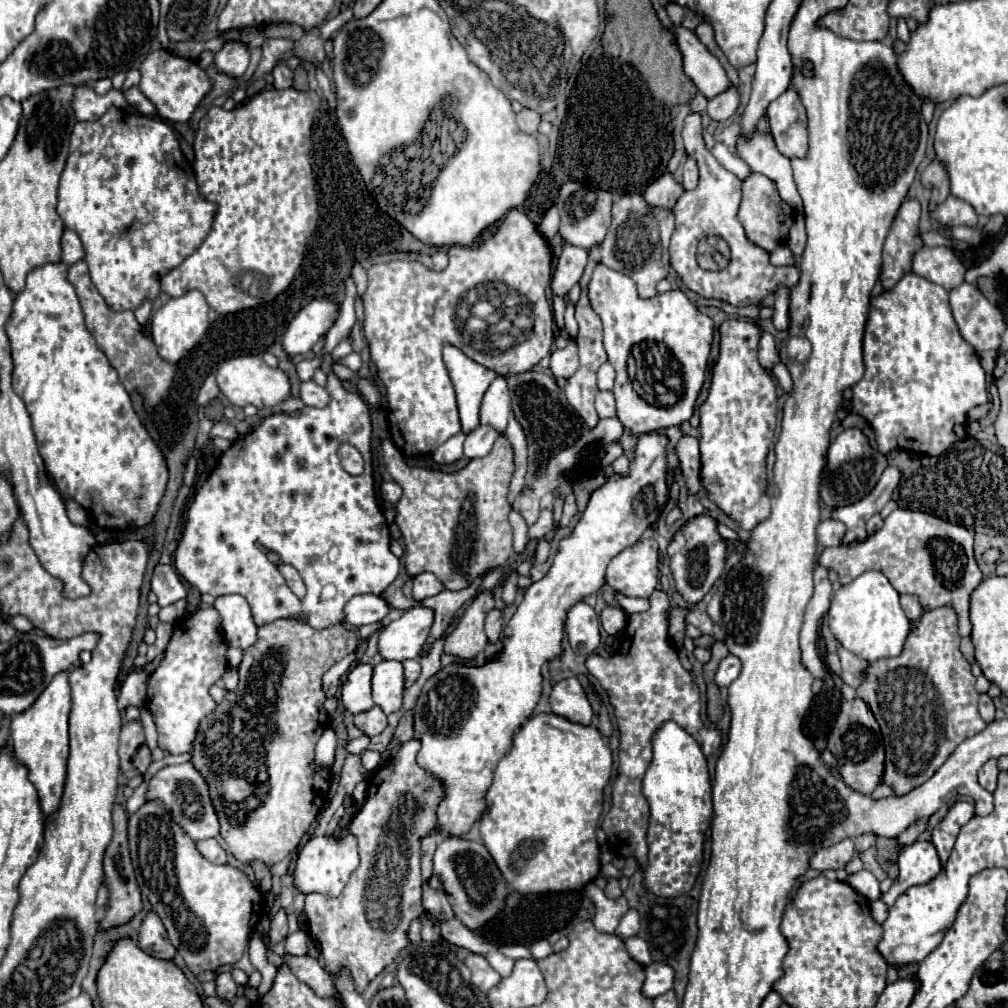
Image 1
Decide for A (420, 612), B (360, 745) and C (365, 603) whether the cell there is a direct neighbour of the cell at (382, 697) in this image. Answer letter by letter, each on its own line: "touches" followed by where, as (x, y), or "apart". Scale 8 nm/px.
A: touches (393, 660)
B: apart
C: apart

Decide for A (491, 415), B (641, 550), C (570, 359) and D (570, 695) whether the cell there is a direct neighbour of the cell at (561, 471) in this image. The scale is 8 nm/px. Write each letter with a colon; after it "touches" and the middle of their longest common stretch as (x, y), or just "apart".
A: touches (509, 394)
B: apart
C: touches (554, 377)
D: apart

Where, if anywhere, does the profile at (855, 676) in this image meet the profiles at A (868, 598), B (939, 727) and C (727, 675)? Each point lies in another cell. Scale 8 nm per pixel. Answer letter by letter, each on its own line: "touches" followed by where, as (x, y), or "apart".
A: touches (853, 653)
B: touches (864, 676)
C: apart

